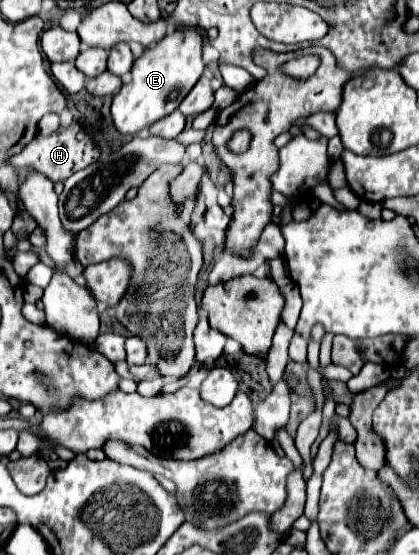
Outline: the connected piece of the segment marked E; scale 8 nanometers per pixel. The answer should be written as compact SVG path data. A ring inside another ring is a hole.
M196 29L174 31L160 43L146 49L142 57L134 61L132 81L122 85L112 101L112 121L122 135L134 135L140 129L150 127L158 119L170 115L182 103L182 97L196 85L204 71L202 63L202 37Z

